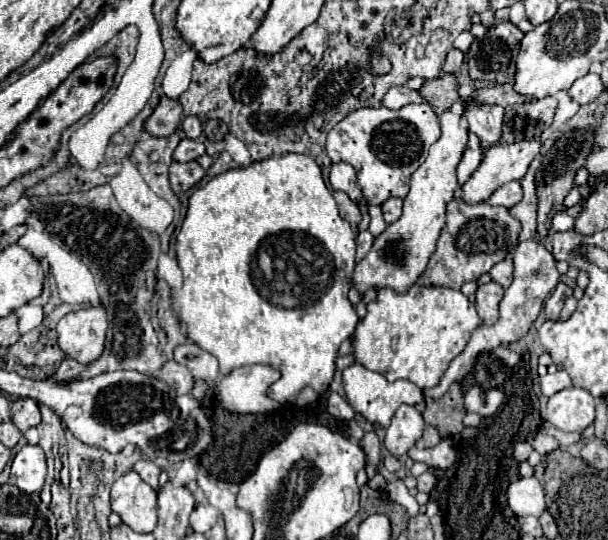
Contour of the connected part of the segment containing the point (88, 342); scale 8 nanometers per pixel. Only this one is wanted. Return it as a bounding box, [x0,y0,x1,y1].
[57,305,107,365]

